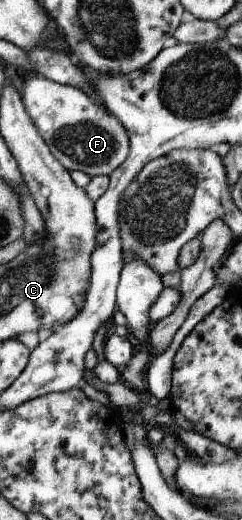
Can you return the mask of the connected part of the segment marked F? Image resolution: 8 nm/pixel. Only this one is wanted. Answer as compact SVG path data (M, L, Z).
M32 72L22 73L21 101L30 120L34 123L36 132L48 145L52 156L68 171L80 171L86 176L108 176L118 168L128 156L129 142L122 124L116 120L109 110L100 104L94 104L80 88L72 85L61 85L55 81L36 75Z

